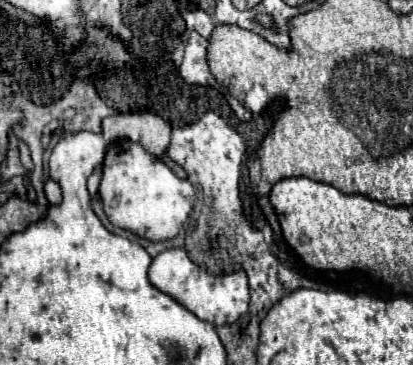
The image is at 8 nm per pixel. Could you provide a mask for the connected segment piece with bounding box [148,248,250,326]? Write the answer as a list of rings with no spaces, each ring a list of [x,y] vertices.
[[[180,248],[164,250],[160,252],[148,270],[148,280],[152,286],[156,286],[160,292],[172,296],[176,302],[180,302],[186,310],[196,314],[200,320],[206,320],[214,326],[232,324],[236,322],[246,310],[248,310],[248,284],[244,272],[232,272],[226,276],[210,276],[206,270],[196,266],[188,254]]]

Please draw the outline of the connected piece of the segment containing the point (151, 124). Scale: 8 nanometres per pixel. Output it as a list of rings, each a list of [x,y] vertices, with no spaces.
[[[152,112],[118,114],[102,120],[102,136],[106,146],[116,140],[132,140],[148,154],[160,158],[166,152],[166,144],[170,144],[170,124]]]

